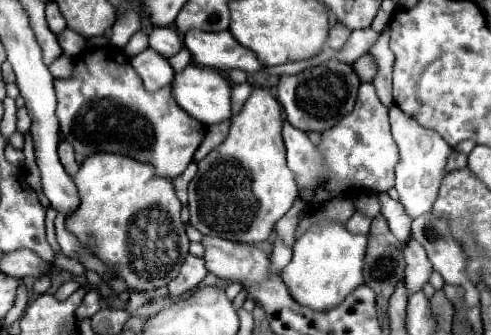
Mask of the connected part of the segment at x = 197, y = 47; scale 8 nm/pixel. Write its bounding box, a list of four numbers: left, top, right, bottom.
[185,30,265,72]

